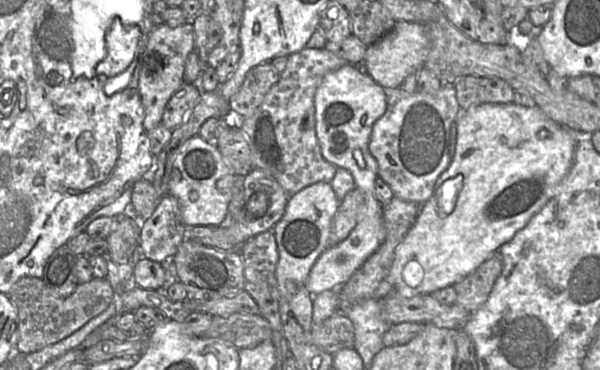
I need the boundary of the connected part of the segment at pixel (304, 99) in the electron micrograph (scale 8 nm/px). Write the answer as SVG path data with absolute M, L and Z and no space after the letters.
M304 48L291 54L279 80L272 86L262 104L251 116L242 118L239 123L251 149L253 167L263 169L274 177L288 196L317 182L330 184L335 176L337 167L324 159L317 138L314 96L325 75L346 64L349 62L325 48Z

